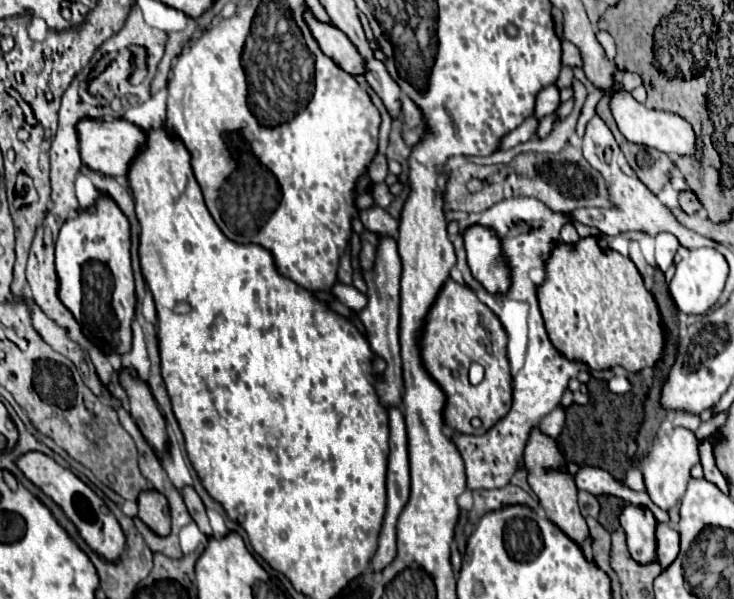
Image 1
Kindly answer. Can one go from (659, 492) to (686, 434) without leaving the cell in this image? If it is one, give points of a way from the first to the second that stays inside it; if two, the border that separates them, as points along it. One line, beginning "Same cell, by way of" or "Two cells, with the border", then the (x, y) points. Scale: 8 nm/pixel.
Same cell, by way of (654, 489)

